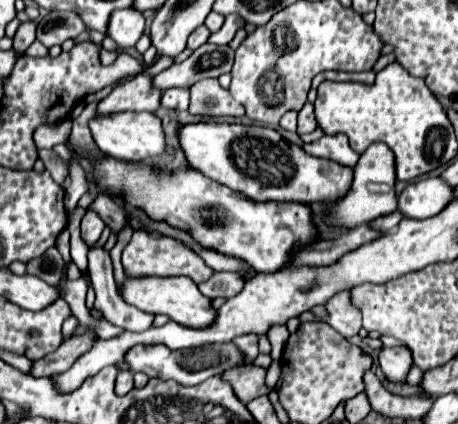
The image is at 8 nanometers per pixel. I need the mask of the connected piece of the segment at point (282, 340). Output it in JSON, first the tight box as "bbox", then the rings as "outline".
{"bbox":[268,326,290,358],"outline":[[[274,326],[274,328],[268,330],[268,338],[270,338],[270,344],[272,344],[272,352],[270,352],[272,358],[280,358],[282,348],[284,348],[288,336],[290,336],[290,334],[288,334],[286,326]]]}

